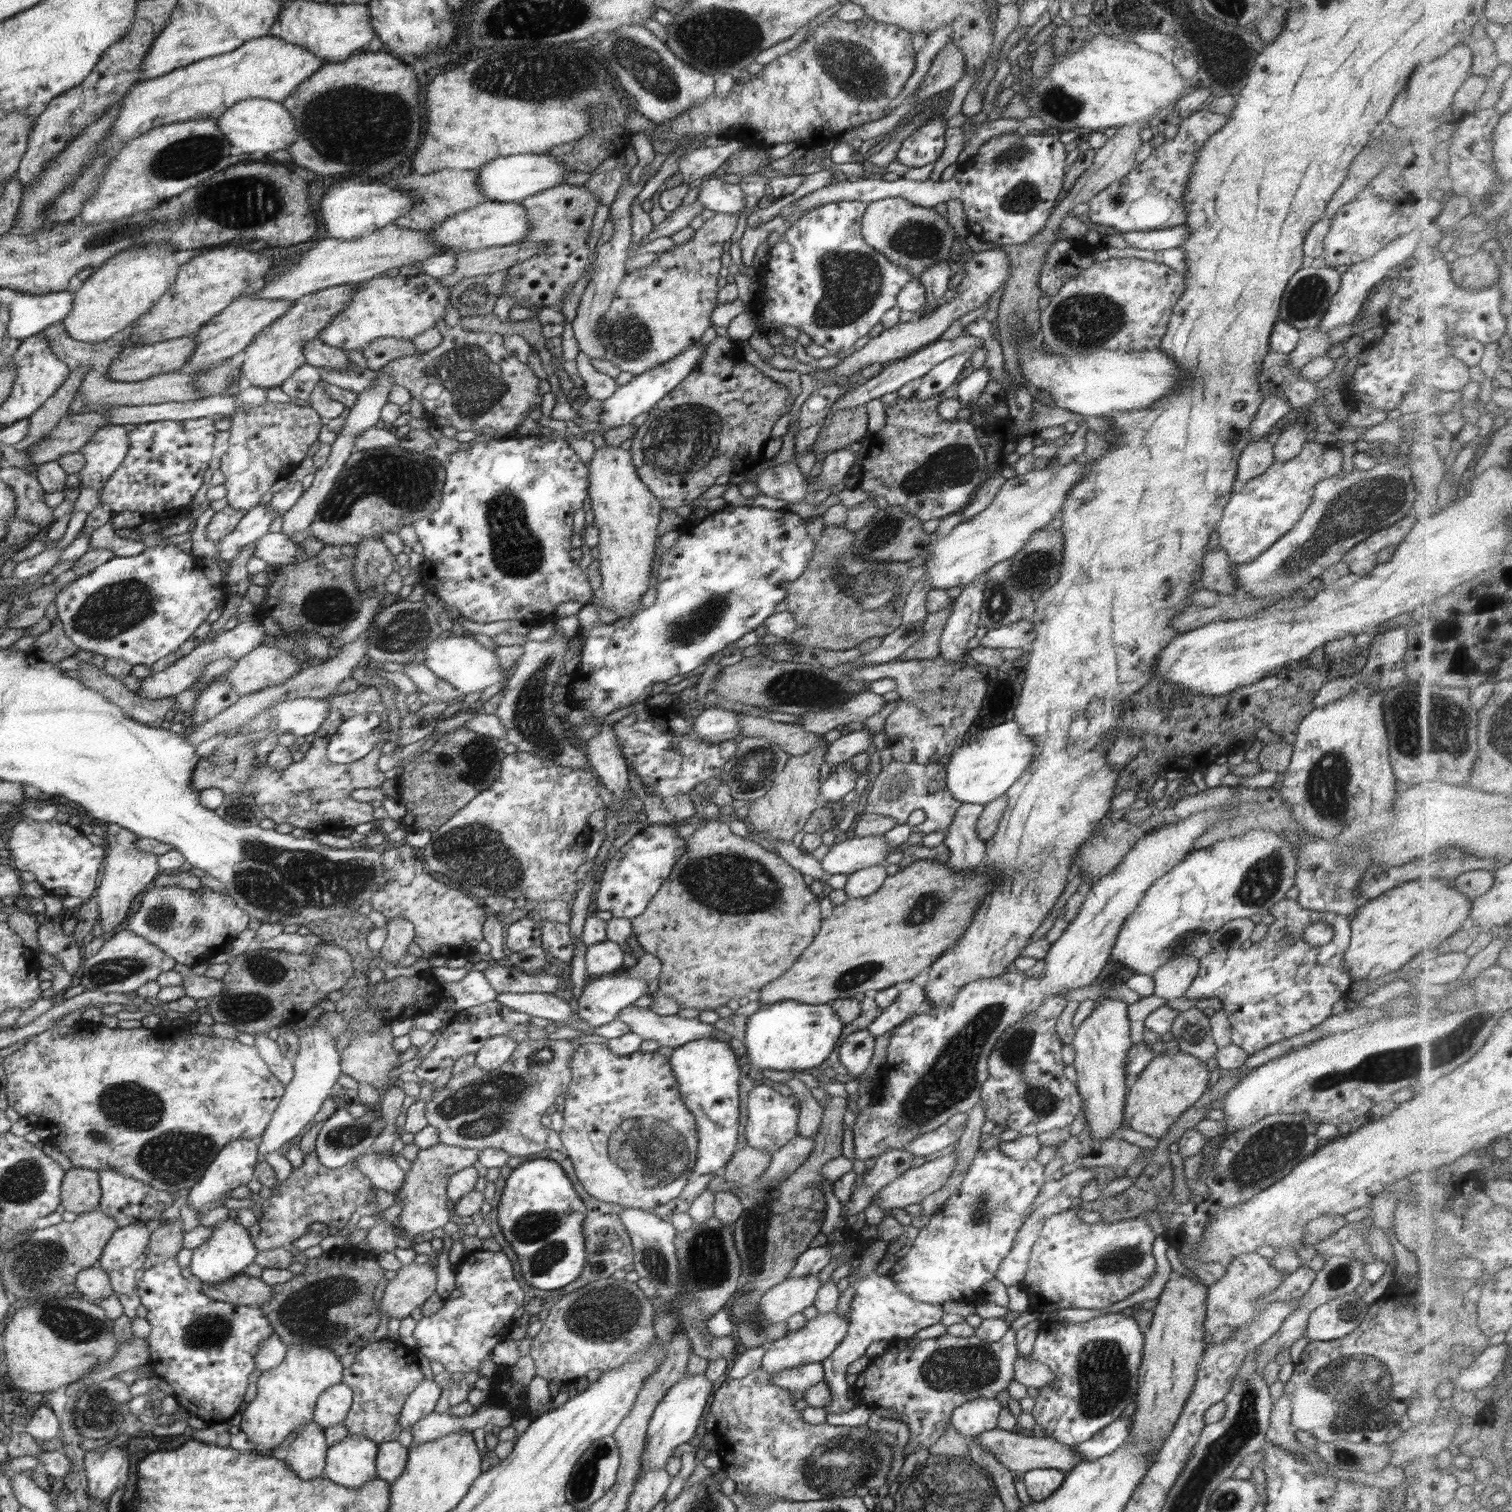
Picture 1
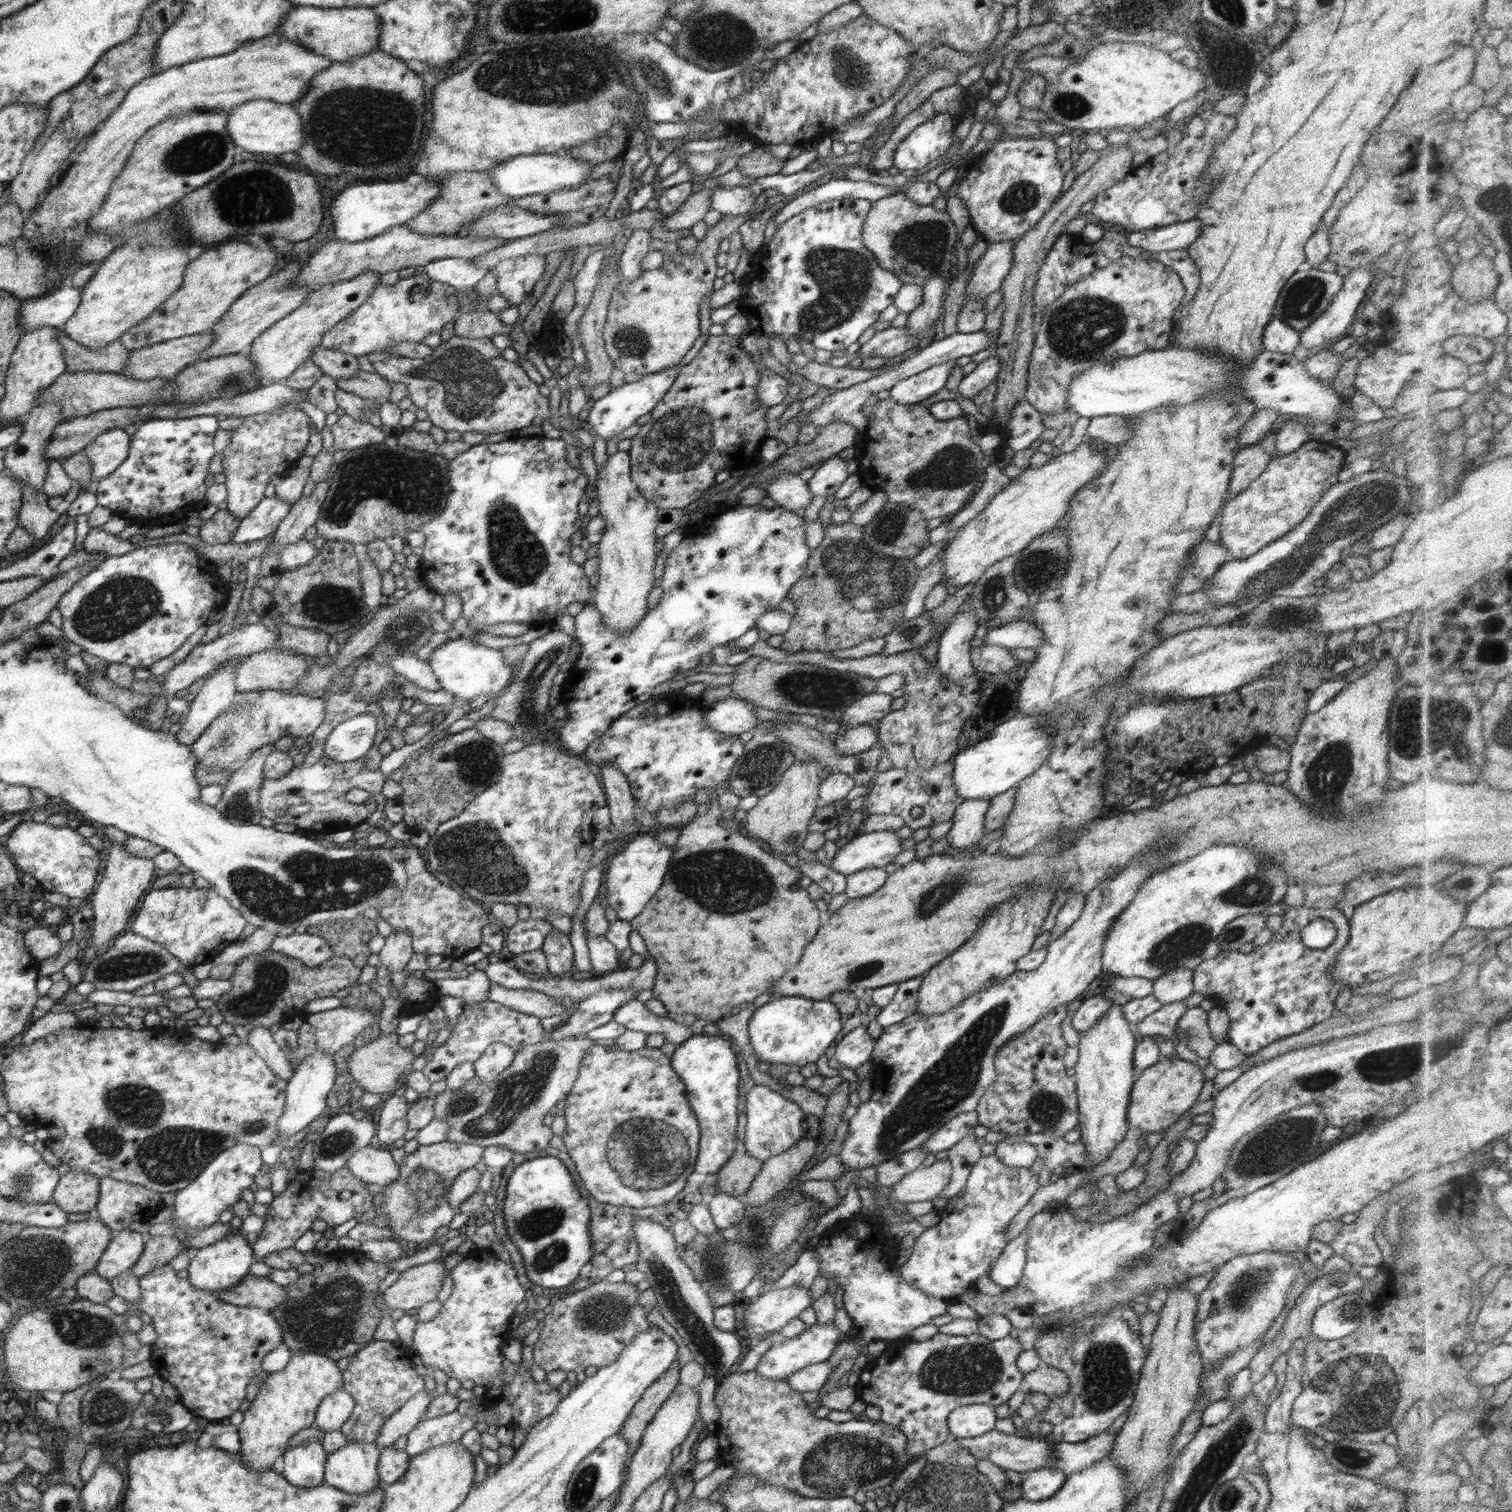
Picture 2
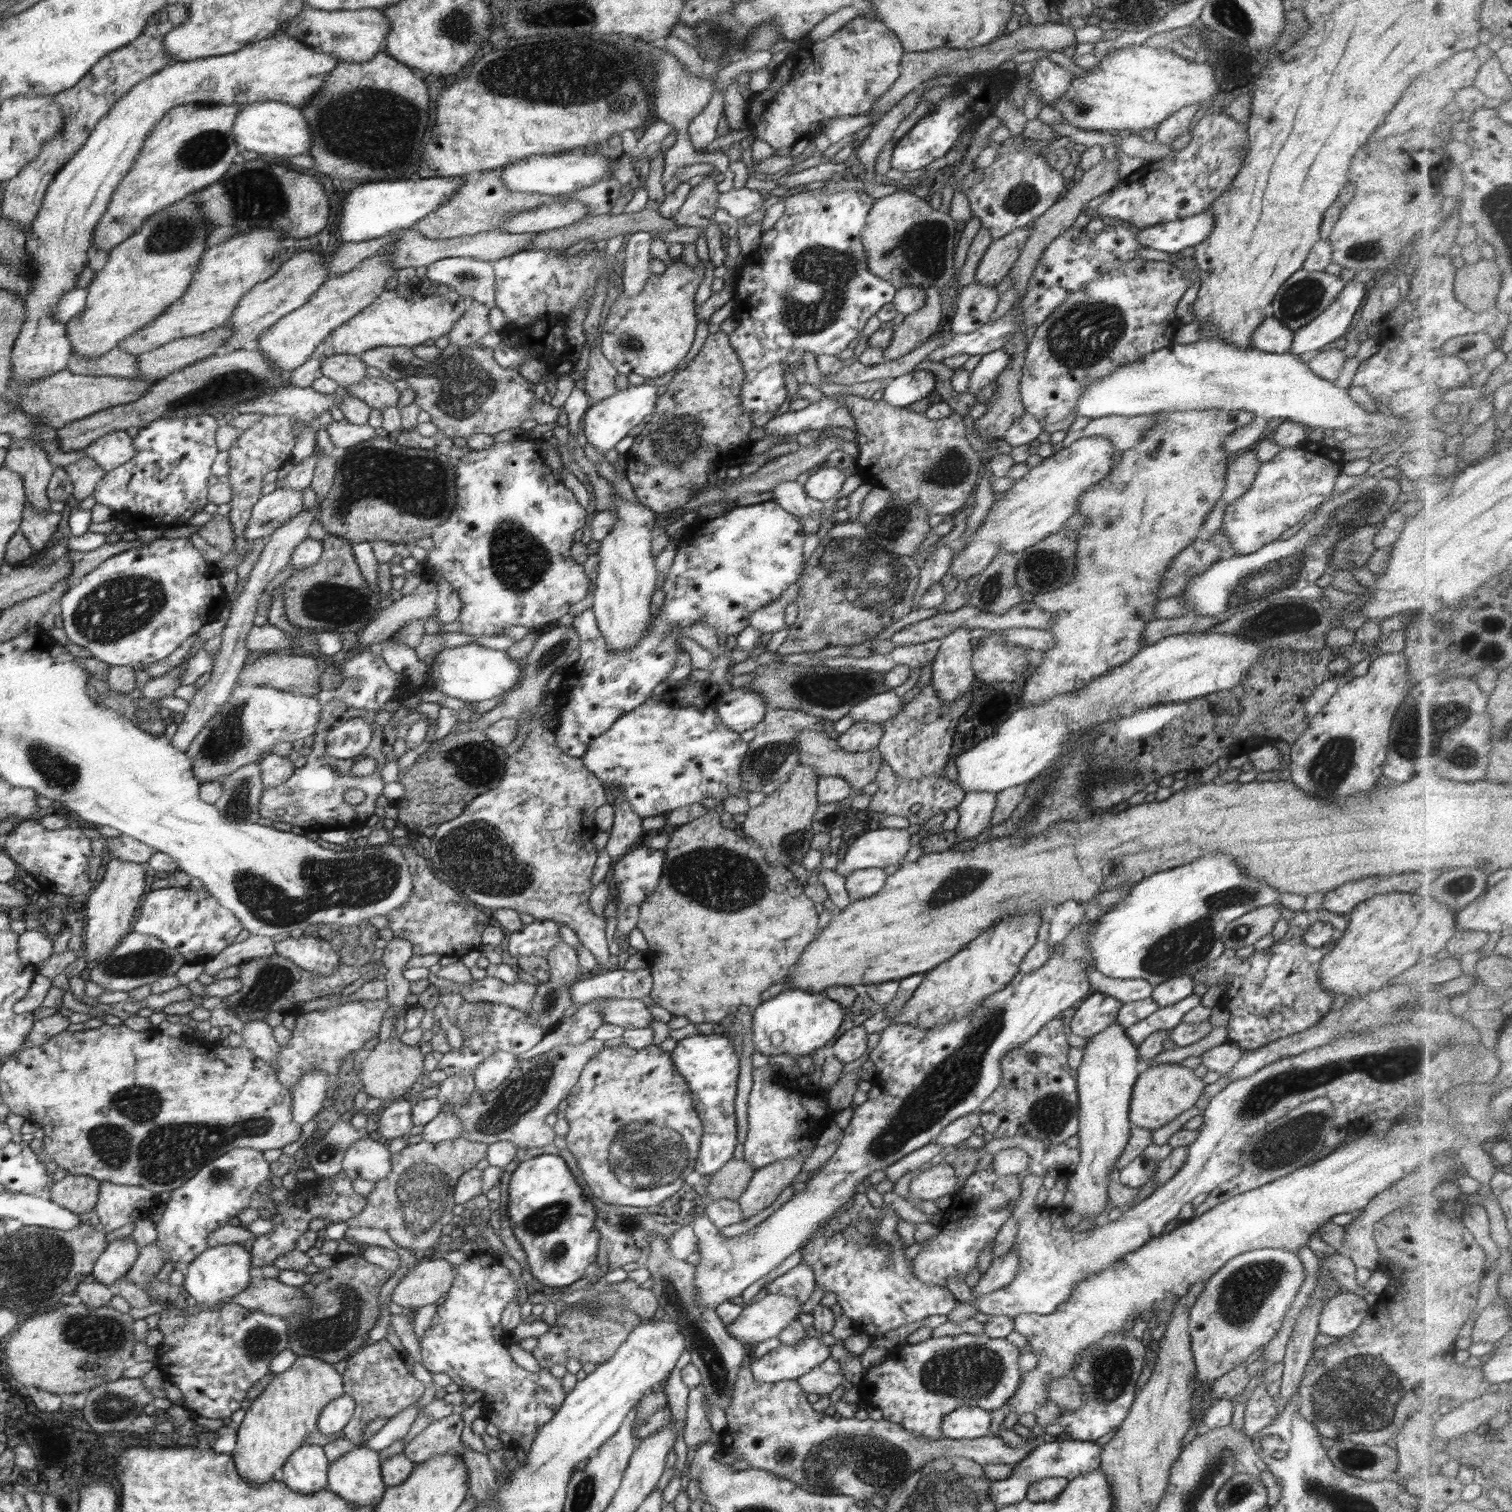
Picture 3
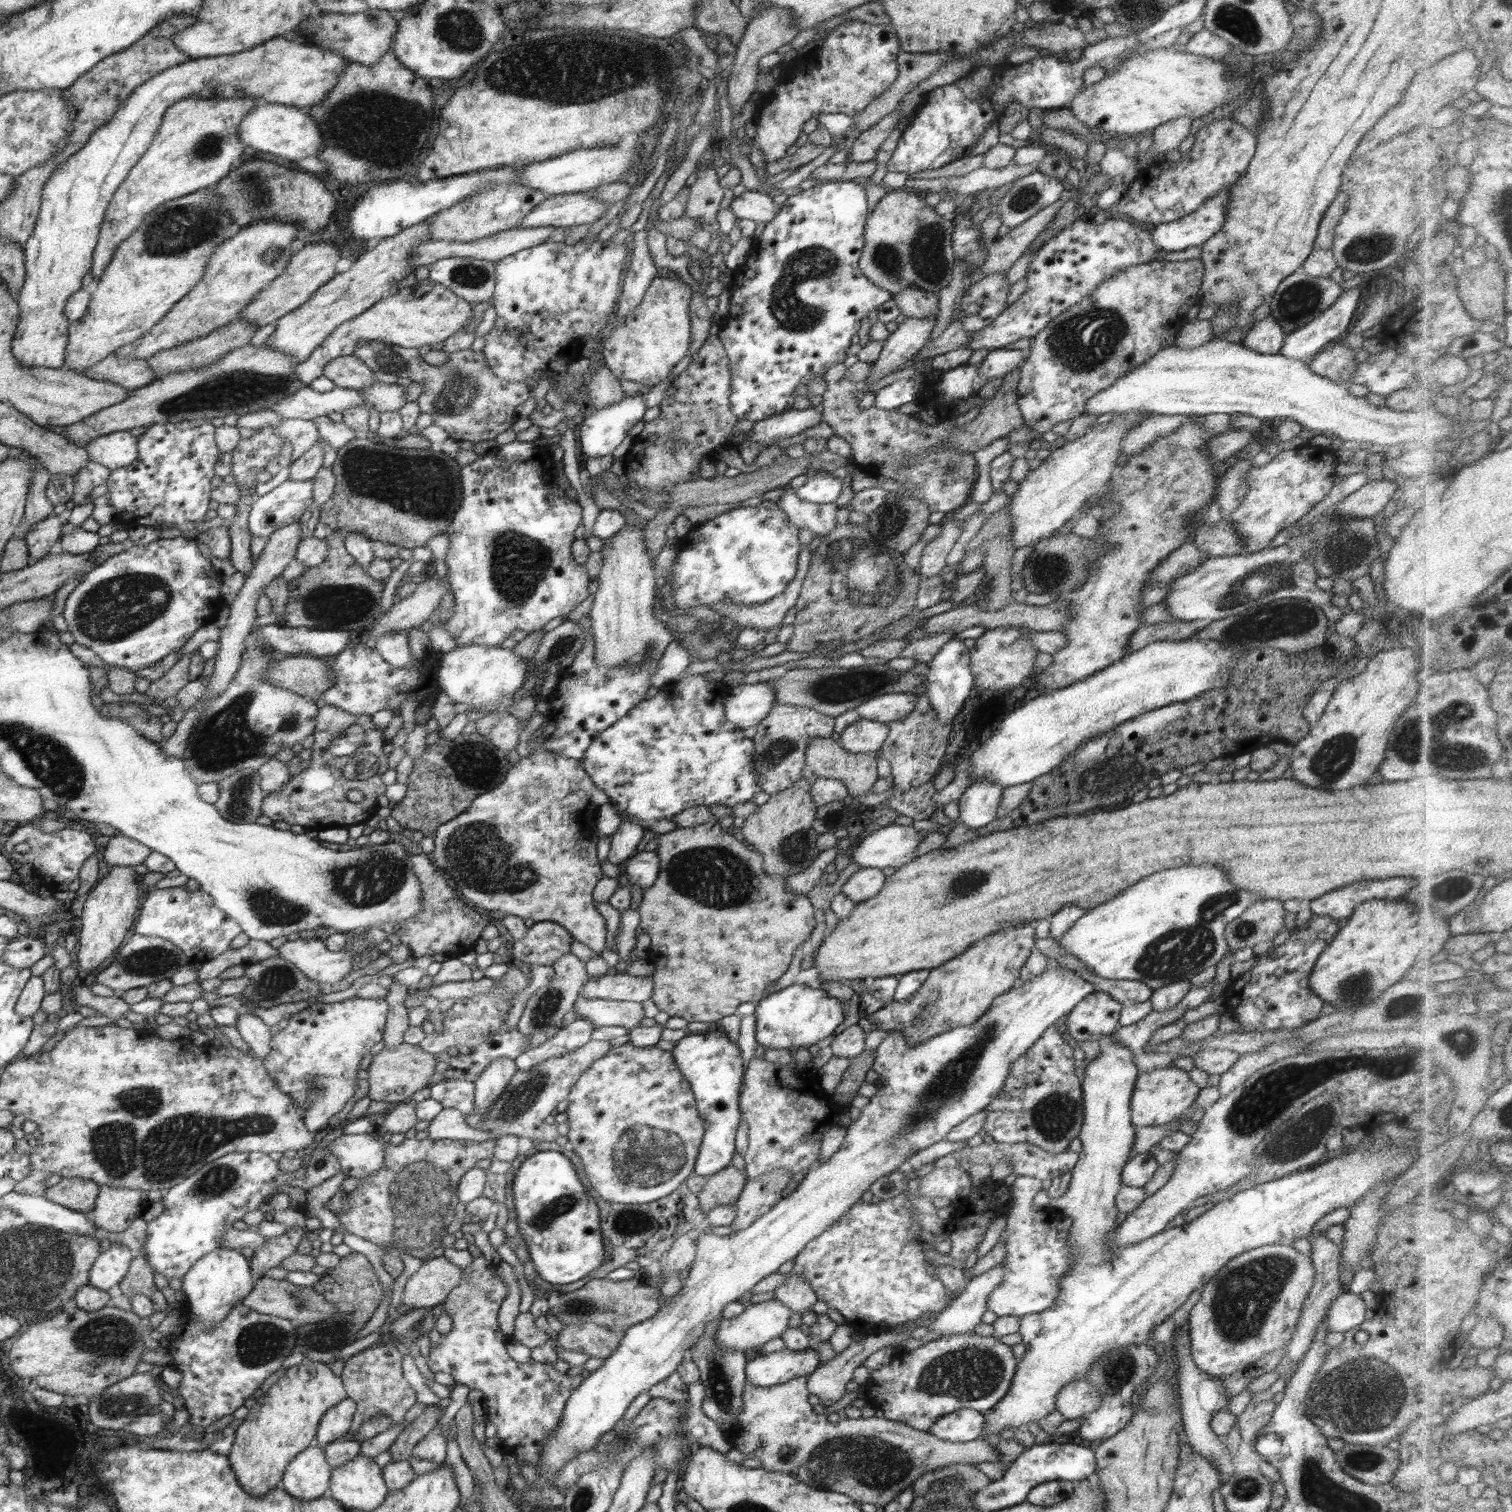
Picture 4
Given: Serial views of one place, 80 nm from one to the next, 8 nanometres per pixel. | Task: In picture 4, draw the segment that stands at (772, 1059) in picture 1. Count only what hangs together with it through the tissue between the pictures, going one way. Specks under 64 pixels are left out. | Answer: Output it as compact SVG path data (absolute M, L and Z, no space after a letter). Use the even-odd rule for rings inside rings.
M792 984L784 990L766 995L756 1007L756 1038L766 1049L808 1048L812 1044L828 1038L842 1024L844 1004L838 998L830 998L822 990L814 990L805 984Z

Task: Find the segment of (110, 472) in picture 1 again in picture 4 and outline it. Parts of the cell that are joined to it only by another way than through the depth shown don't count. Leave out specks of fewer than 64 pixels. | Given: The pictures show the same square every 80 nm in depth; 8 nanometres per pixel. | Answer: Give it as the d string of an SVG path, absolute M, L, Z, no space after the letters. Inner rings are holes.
M125 430L98 437L84 448L87 450L88 460L110 468L111 472L130 467L140 458L136 438Z

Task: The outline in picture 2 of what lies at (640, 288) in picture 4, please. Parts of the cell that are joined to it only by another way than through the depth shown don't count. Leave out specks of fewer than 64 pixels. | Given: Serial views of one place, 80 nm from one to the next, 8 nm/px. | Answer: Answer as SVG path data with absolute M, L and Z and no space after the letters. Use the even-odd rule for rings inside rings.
M643 228L632 231L632 235L624 242L624 250L620 254L619 274L622 279L632 282L643 273L642 259L650 252L652 241L650 231Z

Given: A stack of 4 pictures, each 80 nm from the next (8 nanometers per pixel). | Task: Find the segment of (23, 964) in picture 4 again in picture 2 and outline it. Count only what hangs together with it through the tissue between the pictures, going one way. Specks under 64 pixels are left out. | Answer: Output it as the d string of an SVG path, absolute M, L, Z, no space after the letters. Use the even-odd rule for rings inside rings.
M43 923L28 930L24 936L30 957L36 960L47 960L64 948L58 930L53 930Z

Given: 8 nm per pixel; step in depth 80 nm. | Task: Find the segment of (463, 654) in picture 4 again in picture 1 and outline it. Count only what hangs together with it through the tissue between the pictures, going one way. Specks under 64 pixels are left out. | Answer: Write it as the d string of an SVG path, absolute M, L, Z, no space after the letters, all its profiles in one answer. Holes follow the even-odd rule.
M452 635L447 638L433 640L426 651L425 663L428 668L442 680L451 684L454 688L461 691L461 694L473 694L478 690L484 690L492 684L502 682L506 678L506 670L499 664L499 656L493 650L478 643L472 636Z

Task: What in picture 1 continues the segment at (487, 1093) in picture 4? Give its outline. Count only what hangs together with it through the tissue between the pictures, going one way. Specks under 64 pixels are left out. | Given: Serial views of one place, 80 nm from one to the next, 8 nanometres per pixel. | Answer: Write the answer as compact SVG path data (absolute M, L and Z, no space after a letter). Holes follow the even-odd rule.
M495 1036L487 1040L475 1054L475 1062L484 1072L495 1072L510 1061L517 1042L510 1036Z

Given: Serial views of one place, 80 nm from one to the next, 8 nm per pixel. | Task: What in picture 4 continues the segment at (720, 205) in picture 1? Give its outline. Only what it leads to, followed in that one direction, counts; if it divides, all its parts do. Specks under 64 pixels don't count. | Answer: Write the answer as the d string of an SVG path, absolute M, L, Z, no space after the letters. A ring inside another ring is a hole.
M746 190L732 199L730 208L737 219L744 218L744 220L754 220L756 224L760 222L770 222L776 218L780 212L781 206L774 204L772 196L759 191Z

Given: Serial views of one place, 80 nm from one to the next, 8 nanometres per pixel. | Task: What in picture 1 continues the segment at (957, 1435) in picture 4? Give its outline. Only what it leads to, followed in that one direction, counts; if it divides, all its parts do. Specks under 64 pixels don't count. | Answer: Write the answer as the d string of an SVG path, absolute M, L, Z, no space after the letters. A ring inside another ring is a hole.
M975 1398L954 1409L950 1423L962 1437L976 1437L997 1428L1002 1408L995 1398Z

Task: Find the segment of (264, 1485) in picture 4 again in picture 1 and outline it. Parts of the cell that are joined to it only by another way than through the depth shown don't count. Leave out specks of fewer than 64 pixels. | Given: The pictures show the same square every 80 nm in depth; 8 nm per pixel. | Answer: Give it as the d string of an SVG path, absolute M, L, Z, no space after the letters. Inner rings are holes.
M291 1344L287 1347L287 1353L285 1356L285 1361L282 1364L279 1364L276 1368L271 1368L270 1370L262 1371L262 1375L258 1379L256 1388L257 1388L257 1395L256 1397L247 1404L246 1409L243 1409L242 1413L242 1423L240 1424L239 1428L242 1430L248 1440L250 1442L257 1444L257 1450L254 1452L259 1452L260 1454L270 1454L269 1451L278 1447L278 1445L282 1444L286 1437L289 1434L294 1432L298 1432L298 1429L302 1427L302 1425L306 1425L306 1423L312 1423L314 1412L316 1412L317 1407L317 1400L326 1390L329 1390L331 1386L335 1386L335 1384L340 1384L340 1380L342 1380L342 1364L340 1364L340 1360L338 1360L338 1356L336 1356L329 1348L324 1346L316 1346L315 1344Z

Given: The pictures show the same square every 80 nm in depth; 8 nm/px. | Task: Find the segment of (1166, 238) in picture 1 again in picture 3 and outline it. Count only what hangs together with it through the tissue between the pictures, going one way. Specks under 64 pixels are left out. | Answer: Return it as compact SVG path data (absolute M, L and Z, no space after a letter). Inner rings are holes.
M1206 209L1204 212L1182 220L1141 229L1137 237L1142 247L1171 254L1180 253L1188 246L1196 246L1204 242L1214 227L1214 215Z

